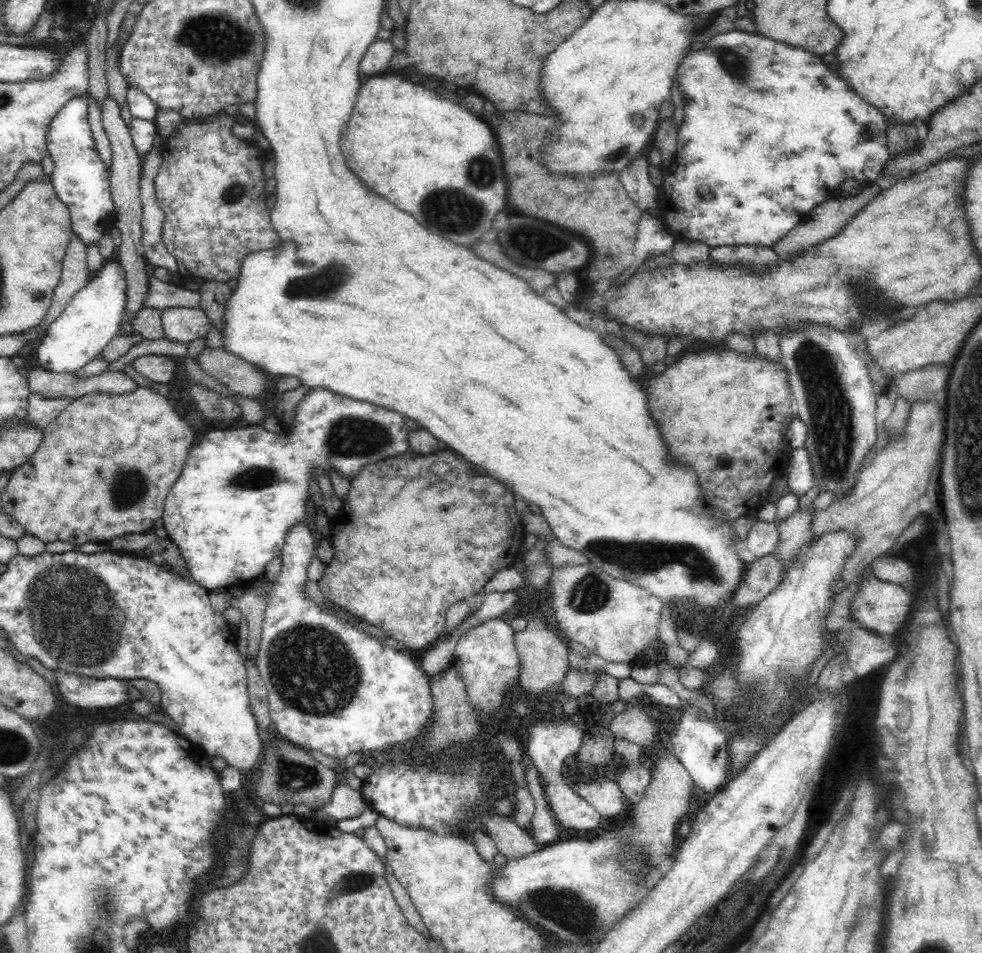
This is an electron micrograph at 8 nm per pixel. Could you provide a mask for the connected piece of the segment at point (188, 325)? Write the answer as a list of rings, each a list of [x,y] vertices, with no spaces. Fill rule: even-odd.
[[[172,308],[162,312],[165,338],[179,343],[204,339],[211,329],[211,321],[201,309]]]

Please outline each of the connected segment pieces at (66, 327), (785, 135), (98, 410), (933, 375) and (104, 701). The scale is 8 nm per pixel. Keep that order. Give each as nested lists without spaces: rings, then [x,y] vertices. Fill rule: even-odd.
[[[121,263],[104,265],[78,292],[60,317],[48,328],[48,334],[36,346],[40,367],[54,373],[76,373],[94,360],[102,349],[120,334],[127,304],[125,270]]]
[[[735,28],[734,32],[714,36],[710,42],[706,42],[704,50],[698,50],[690,58],[684,58],[678,66],[675,86],[676,95],[684,106],[683,120],[677,132],[676,153],[671,164],[665,169],[665,178],[660,185],[662,199],[659,201],[659,209],[664,223],[686,240],[700,240],[711,248],[734,243],[762,243],[773,247],[799,223],[802,216],[810,214],[814,207],[831,199],[827,190],[840,192],[840,184],[848,178],[854,178],[862,184],[878,180],[878,175],[890,158],[886,138],[889,123],[886,122],[885,116],[882,116],[878,109],[866,104],[854,89],[850,89],[850,85],[846,85],[842,77],[828,69],[821,57],[803,48],[792,48],[786,43],[757,33],[736,32]]]
[[[136,387],[136,390],[128,394],[112,393],[90,393],[83,397],[74,399],[74,402],[66,406],[66,410],[60,412],[60,416],[43,431],[42,443],[31,460],[18,466],[16,472],[12,472],[4,492],[1,493],[2,512],[8,517],[18,521],[26,533],[38,537],[42,542],[70,542],[82,546],[82,544],[108,543],[113,538],[124,536],[125,534],[140,534],[153,531],[153,524],[162,518],[163,503],[166,500],[170,488],[174,486],[175,479],[178,478],[183,465],[189,455],[192,444],[194,444],[194,432],[192,428],[178,416],[168,398],[163,397],[148,387]]]
[[[928,365],[916,371],[909,371],[899,374],[892,380],[897,384],[898,396],[904,397],[910,404],[916,401],[922,401],[924,398],[928,400],[937,400],[944,404],[947,400],[947,379],[951,373],[950,366],[944,365]]]
[[[53,669],[56,677],[58,696],[64,696],[74,706],[80,708],[106,708],[128,702],[128,687],[115,678],[82,675],[74,671]]]

